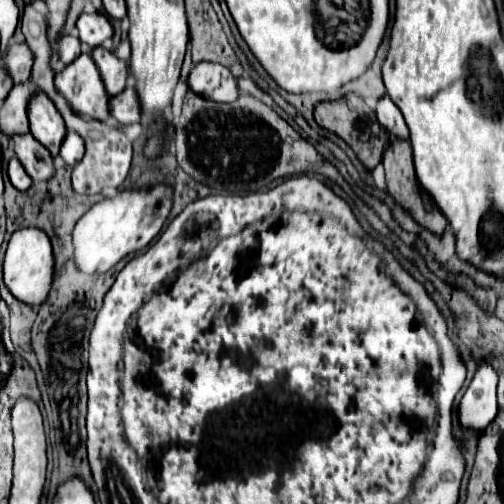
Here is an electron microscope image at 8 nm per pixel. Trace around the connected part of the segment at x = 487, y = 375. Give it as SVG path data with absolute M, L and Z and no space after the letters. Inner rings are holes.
M489 361L479 363L477 373L459 403L459 425L469 431L483 433L497 415L497 373Z

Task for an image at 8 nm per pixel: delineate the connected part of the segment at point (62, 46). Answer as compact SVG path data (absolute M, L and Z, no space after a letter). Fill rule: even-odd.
M65 35L65 37L57 39L57 57L59 57L61 65L69 65L79 53L81 53L81 45L79 45L77 37Z

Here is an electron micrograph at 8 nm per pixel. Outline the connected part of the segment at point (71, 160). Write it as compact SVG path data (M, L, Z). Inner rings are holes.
M67 133L63 143L61 143L61 149L59 149L59 157L67 163L67 165L75 165L79 163L79 159L83 157L83 139L79 139L77 133Z

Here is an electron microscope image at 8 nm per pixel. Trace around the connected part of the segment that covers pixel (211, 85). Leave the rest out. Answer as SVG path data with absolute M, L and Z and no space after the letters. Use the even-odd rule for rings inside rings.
M195 63L189 73L187 85L189 91L217 103L233 103L237 99L237 83L233 75L219 63Z

